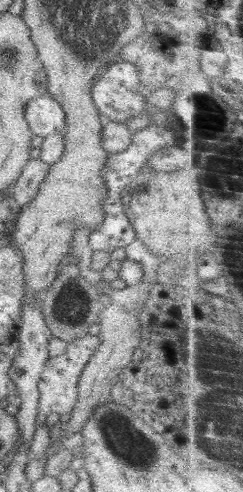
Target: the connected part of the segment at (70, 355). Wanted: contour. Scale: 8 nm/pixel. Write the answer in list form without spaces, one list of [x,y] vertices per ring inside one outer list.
[[[86,333],[78,338],[70,340],[64,354],[57,357],[49,357],[41,373],[40,382],[38,383],[39,407],[36,419],[38,427],[45,424],[46,417],[52,414],[52,412],[62,415],[71,414],[74,410],[78,402],[77,384],[80,375],[82,375],[82,370],[100,344],[101,340],[98,336]]]

